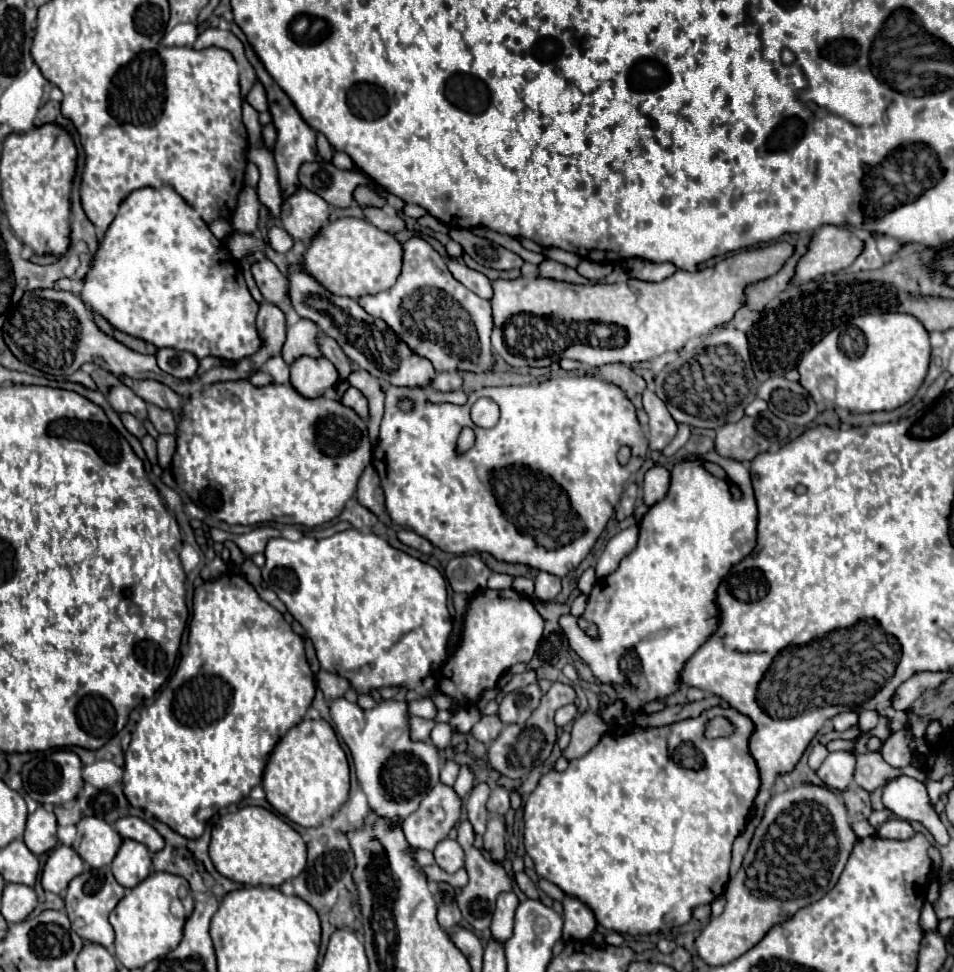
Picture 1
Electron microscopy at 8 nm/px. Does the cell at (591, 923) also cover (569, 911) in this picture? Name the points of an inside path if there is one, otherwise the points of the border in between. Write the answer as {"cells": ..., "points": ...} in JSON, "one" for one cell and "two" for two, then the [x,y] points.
{"cells":"one","points":[[585,923]]}

